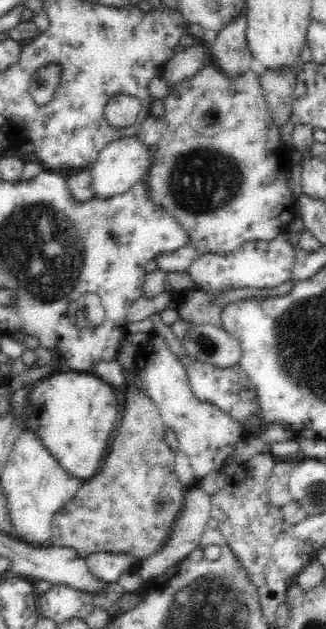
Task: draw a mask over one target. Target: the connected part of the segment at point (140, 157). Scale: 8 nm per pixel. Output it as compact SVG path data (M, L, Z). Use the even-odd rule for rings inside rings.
M135 134L107 143L99 151L97 159L89 167L91 172L91 188L94 196L107 199L113 195L121 195L133 188L135 183L143 181L151 168L150 146L141 143Z

